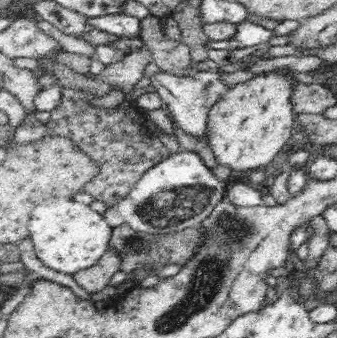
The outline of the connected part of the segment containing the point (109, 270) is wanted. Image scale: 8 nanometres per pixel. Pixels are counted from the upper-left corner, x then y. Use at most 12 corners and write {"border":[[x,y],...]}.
{"border":[[108,248],[96,265],[73,274],[88,293],[112,284],[120,256]]}

